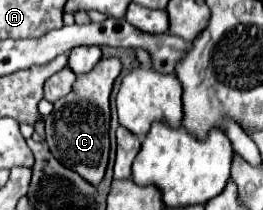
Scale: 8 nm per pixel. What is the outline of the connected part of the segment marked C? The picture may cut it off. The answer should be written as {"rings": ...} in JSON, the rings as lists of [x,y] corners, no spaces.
{"rings":[[[101,58],[99,64],[87,74],[79,74],[71,92],[59,98],[53,112],[45,118],[47,144],[51,154],[73,172],[79,172],[89,184],[103,180],[109,160],[109,96],[113,82],[121,72],[119,58]]]}

